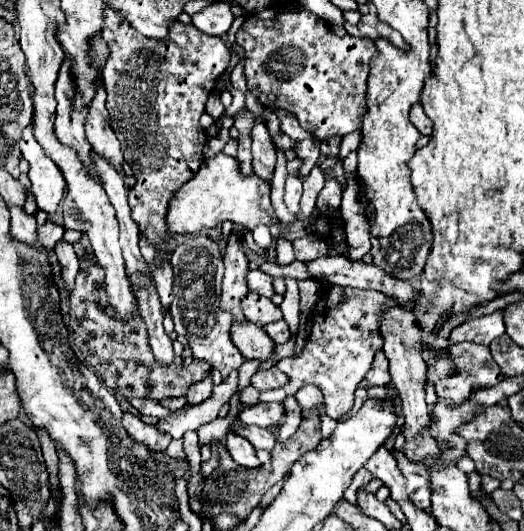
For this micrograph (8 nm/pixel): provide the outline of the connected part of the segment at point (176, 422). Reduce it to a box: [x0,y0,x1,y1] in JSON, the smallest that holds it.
[157,372,237,438]

